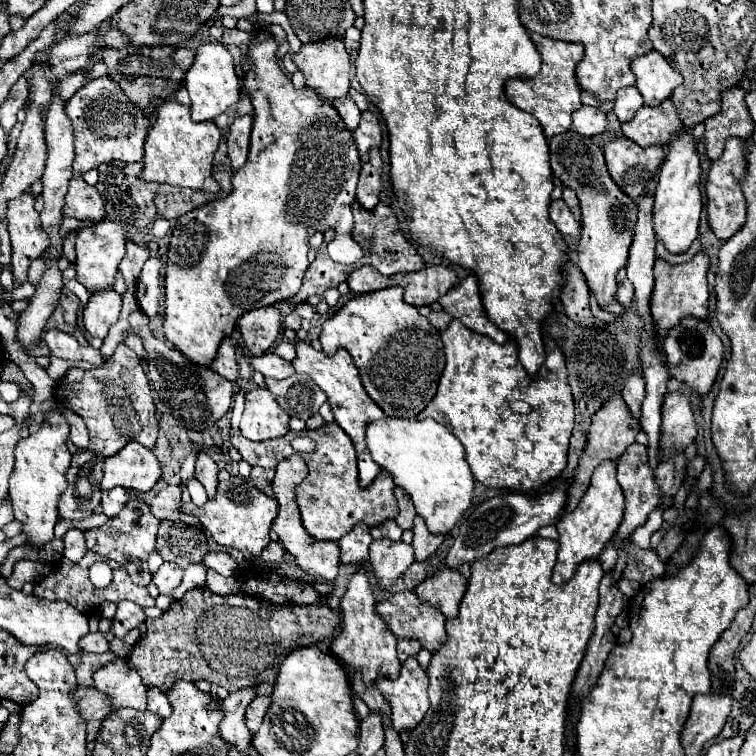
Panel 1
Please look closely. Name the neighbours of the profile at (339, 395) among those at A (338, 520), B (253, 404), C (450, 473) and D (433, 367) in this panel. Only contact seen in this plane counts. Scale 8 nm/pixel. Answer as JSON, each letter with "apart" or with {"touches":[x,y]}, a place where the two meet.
{"A":{"touches":[355,456]},"B":"apart","C":{"touches":[366,443]},"D":{"touches":[359,375]}}

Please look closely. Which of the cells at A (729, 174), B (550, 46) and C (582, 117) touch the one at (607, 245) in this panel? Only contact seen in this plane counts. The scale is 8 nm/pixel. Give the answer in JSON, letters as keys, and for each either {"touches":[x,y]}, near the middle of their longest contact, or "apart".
{"A":"apart","B":{"touches":[559,133]},"C":{"touches":[580,133]}}

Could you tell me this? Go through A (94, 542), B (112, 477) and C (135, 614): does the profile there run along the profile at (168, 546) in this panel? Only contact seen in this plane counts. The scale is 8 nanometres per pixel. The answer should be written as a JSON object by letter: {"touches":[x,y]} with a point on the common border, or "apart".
{"A":{"touches":[156,535]},"B":"apart","C":"apart"}

